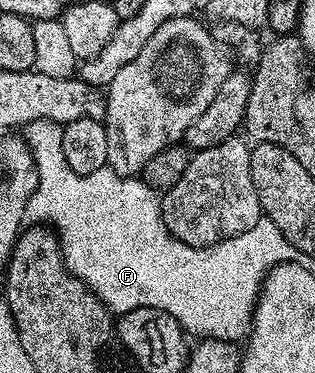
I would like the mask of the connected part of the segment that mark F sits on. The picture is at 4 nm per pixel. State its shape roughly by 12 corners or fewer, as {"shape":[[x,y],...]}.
{"shape":[[57,123],[23,127],[24,213],[113,315],[158,308],[239,343],[294,251],[270,219],[182,244],[161,195],[76,174]]}

